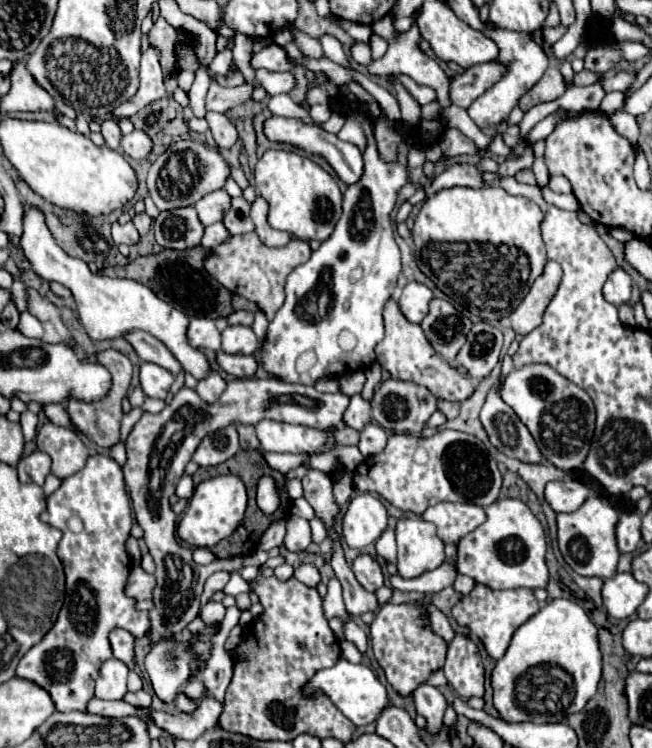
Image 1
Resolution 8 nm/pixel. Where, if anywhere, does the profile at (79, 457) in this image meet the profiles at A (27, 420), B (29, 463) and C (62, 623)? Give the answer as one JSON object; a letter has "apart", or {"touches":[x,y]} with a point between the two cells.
{"A":{"touches":[37,430]},"B":{"touches":[48,456]},"C":{"touches":[78,470]}}

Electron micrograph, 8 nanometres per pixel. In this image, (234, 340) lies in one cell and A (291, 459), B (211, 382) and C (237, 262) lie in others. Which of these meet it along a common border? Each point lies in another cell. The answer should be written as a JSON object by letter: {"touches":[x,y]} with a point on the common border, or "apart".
{"A":"apart","B":"apart","C":"apart"}

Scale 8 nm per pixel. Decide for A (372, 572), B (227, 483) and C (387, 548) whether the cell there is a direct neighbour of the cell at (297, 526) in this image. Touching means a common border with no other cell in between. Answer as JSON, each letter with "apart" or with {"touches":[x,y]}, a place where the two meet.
{"A":"apart","B":"apart","C":"apart"}

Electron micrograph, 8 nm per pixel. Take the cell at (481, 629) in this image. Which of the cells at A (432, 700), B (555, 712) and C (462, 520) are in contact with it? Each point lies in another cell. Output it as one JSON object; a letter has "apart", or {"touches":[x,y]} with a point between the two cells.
{"A":"apart","B":{"touches":[515,630]},"C":"apart"}

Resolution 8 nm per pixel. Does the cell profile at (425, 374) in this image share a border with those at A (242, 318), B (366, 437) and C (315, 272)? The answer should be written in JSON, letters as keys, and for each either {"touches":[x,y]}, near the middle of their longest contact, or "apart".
{"A":"apart","B":"apart","C":{"touches":[383,327]}}

